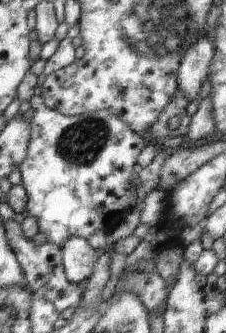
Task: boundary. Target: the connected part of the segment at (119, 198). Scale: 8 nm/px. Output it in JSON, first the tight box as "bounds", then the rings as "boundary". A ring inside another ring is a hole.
{"bounds":[17,38,147,248],"boundary":[[[70,38],[59,42],[56,53],[46,60],[45,67],[37,77],[36,93],[27,106],[34,108],[30,119],[30,139],[27,152],[22,163],[17,167],[21,173],[21,184],[27,191],[27,200],[21,211],[26,218],[35,219],[39,232],[46,235],[46,241],[61,248],[70,238],[88,239],[98,230],[107,231],[135,209],[137,197],[130,190],[130,179],[133,177],[132,167],[137,163],[140,151],[147,142],[146,137],[134,133],[117,115],[110,112],[88,112],[77,116],[66,116],[52,111],[40,96],[41,85],[47,75],[74,63],[74,45]]]}

